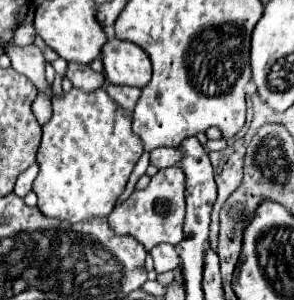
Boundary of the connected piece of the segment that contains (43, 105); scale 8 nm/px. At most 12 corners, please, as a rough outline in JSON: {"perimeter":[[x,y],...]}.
{"perimeter":[[39,91],[31,109],[43,125],[51,117],[51,99]]}

